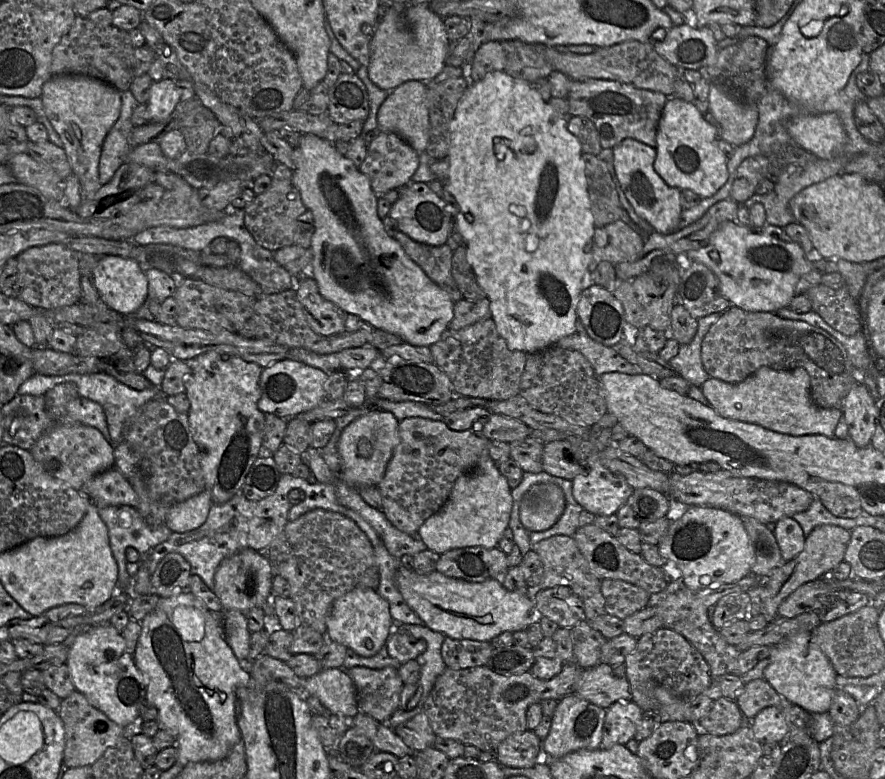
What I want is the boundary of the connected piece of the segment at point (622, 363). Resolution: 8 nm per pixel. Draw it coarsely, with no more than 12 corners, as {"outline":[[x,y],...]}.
{"outline":[[579,319],[556,346],[580,352],[597,377],[642,373],[614,348],[593,340]]}

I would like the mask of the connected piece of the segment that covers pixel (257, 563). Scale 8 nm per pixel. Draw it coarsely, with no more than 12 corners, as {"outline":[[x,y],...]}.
{"outline":[[246,548],[214,576],[223,611],[264,607],[274,570]]}

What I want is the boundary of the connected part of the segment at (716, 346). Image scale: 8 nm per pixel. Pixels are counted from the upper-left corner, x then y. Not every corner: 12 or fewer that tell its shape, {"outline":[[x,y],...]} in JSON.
{"outline":[[731,305],[710,327],[710,378],[804,368],[840,408],[862,380],[845,346],[805,321]]}

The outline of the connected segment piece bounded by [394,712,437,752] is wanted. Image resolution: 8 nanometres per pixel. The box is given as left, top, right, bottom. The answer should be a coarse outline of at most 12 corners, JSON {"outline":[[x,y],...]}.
{"outline":[[424,712],[394,731],[415,752],[433,747],[437,734]]}

